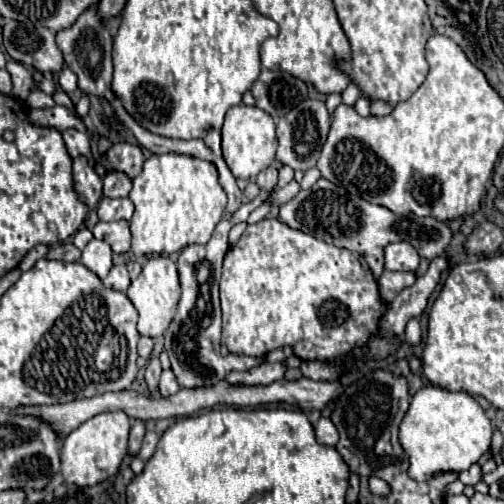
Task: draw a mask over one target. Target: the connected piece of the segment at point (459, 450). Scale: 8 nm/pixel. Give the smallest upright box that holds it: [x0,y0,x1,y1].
[400,387,492,481]

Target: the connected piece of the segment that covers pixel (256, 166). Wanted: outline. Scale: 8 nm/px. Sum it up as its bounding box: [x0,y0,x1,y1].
[222,103,278,181]

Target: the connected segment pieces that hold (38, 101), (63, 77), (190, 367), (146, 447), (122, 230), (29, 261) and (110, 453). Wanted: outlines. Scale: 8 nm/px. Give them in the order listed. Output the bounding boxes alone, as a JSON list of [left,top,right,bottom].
[[26,91,54,109],[59,67,78,93],[164,219,262,389],[138,431,158,461],[92,219,132,253],[20,245,48,271],[60,411,130,487]]

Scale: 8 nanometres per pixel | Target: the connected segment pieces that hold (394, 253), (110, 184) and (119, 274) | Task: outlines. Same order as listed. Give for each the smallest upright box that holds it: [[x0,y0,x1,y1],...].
[[384,243,420,271],[104,173,132,197],[104,265,130,291]]

